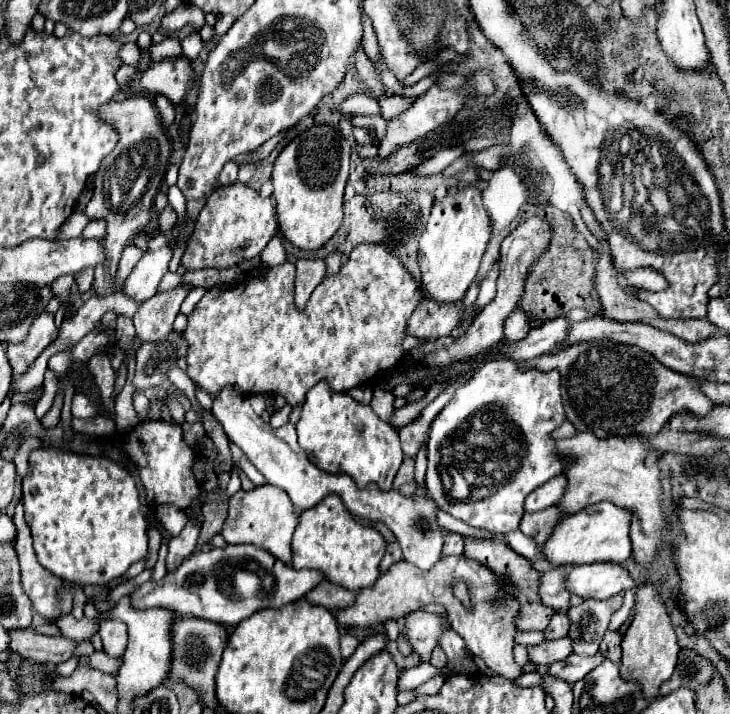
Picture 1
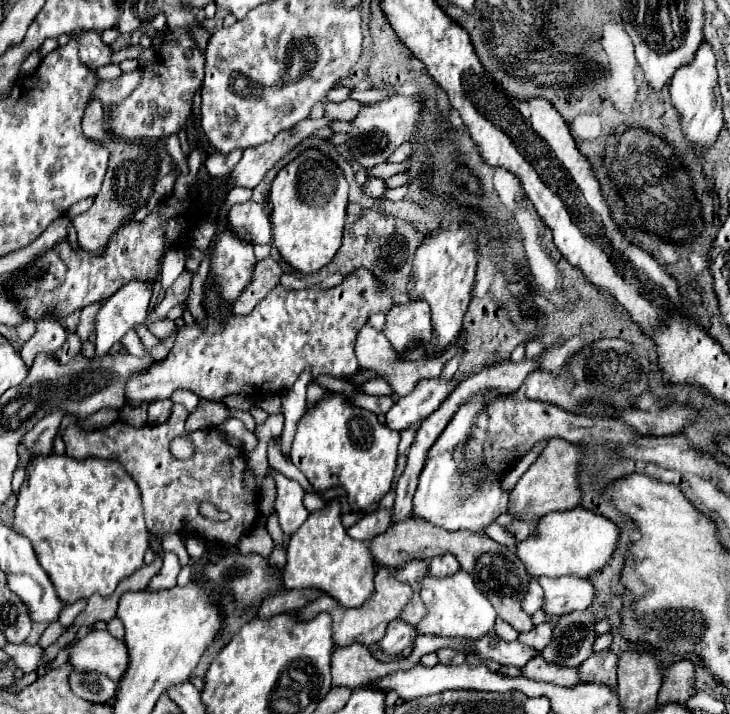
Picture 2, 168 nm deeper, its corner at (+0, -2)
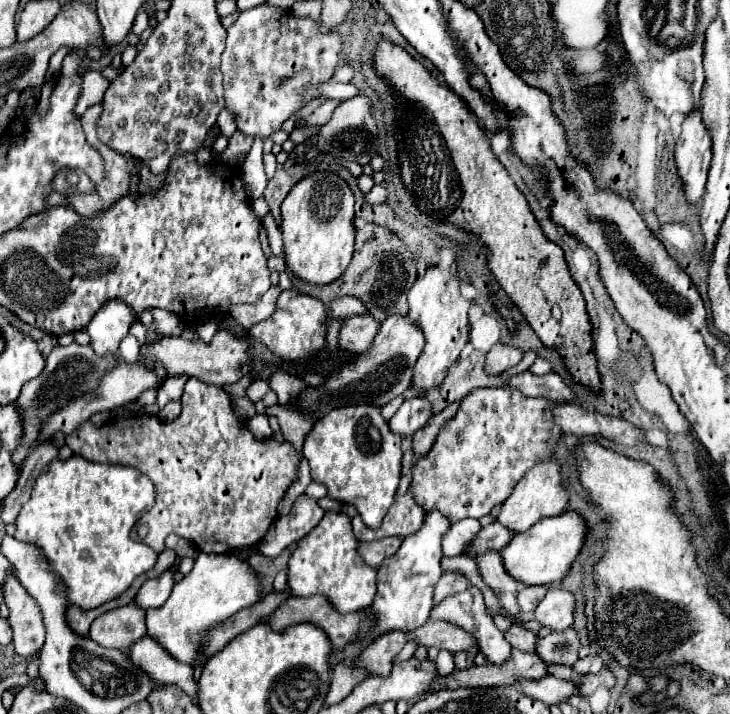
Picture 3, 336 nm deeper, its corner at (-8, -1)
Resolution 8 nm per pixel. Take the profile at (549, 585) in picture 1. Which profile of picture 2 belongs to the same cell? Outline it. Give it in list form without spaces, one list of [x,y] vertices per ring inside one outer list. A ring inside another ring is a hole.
[[[532,580],[528,586],[528,592],[526,592],[526,598],[522,602],[522,608],[524,608],[524,612],[534,614],[534,612],[542,610],[542,606],[544,606],[544,590],[538,584],[538,580]]]

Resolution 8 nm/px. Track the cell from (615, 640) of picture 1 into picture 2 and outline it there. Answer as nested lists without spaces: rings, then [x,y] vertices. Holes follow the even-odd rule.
[[[612,650],[594,652],[584,664],[578,668],[584,682],[598,682],[616,688],[616,670],[618,670],[618,656]]]

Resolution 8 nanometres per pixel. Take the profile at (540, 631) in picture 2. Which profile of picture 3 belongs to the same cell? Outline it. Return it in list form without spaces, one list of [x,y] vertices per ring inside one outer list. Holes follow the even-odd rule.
[[[514,623],[508,631],[504,631],[504,637],[506,641],[516,647],[516,649],[522,649],[522,651],[536,651],[536,633],[526,629],[524,625],[518,625]]]

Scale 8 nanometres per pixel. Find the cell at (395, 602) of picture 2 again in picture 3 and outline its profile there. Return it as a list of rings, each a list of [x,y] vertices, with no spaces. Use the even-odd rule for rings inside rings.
[[[314,595],[314,597],[290,597],[288,601],[284,601],[272,615],[268,615],[266,619],[262,619],[266,625],[270,625],[274,631],[284,631],[286,627],[290,625],[296,625],[296,623],[312,623],[312,625],[318,625],[330,639],[330,643],[334,645],[334,649],[342,649],[348,641],[356,641],[358,639],[358,629],[360,629],[360,621],[364,619],[368,611],[358,611],[358,613],[338,613],[330,601],[326,597],[320,597],[320,595]]]

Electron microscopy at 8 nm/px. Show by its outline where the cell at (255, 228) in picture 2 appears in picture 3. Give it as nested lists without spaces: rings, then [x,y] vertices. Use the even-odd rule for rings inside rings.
[[[272,215],[264,217],[264,227],[268,231],[268,243],[270,243],[272,255],[282,257],[282,233],[280,233],[280,227],[276,225],[276,221],[274,221]]]

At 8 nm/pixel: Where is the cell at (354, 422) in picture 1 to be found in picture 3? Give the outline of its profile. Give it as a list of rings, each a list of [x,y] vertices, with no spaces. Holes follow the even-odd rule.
[[[358,405],[332,409],[326,417],[318,419],[306,435],[302,453],[310,463],[312,479],[328,489],[328,497],[354,505],[366,527],[378,529],[386,511],[394,503],[394,493],[400,481],[400,441],[402,437],[390,431],[378,407]]]

